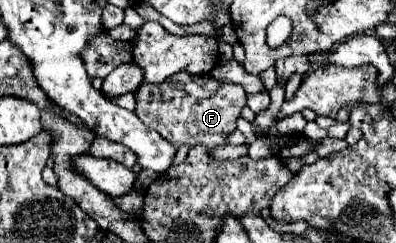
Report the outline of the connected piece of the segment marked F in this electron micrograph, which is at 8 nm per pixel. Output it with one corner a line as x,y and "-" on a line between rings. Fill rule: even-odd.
174,74
168,82
148,86
142,84
136,90
136,116
160,136
168,138
174,146
204,144
206,148
224,144
226,134
236,128
236,118
246,104
246,92
230,82
212,80
210,76

